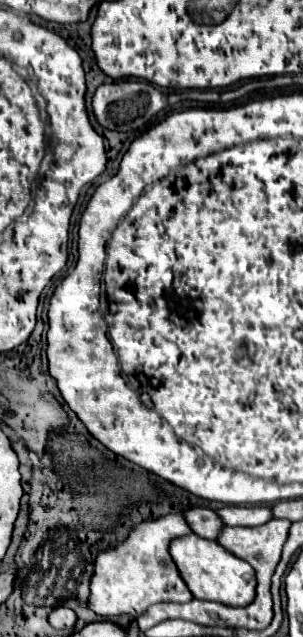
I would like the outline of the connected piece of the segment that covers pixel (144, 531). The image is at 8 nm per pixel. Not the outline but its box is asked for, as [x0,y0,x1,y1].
[88,514,194,616]

